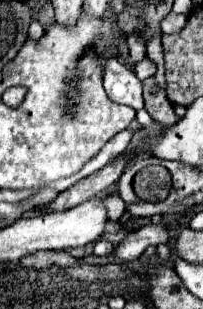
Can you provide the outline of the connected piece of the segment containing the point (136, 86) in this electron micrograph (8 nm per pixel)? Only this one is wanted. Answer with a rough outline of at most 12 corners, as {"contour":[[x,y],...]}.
{"contour":[[117,59],[105,63],[105,91],[115,103],[143,107],[141,81]]}

